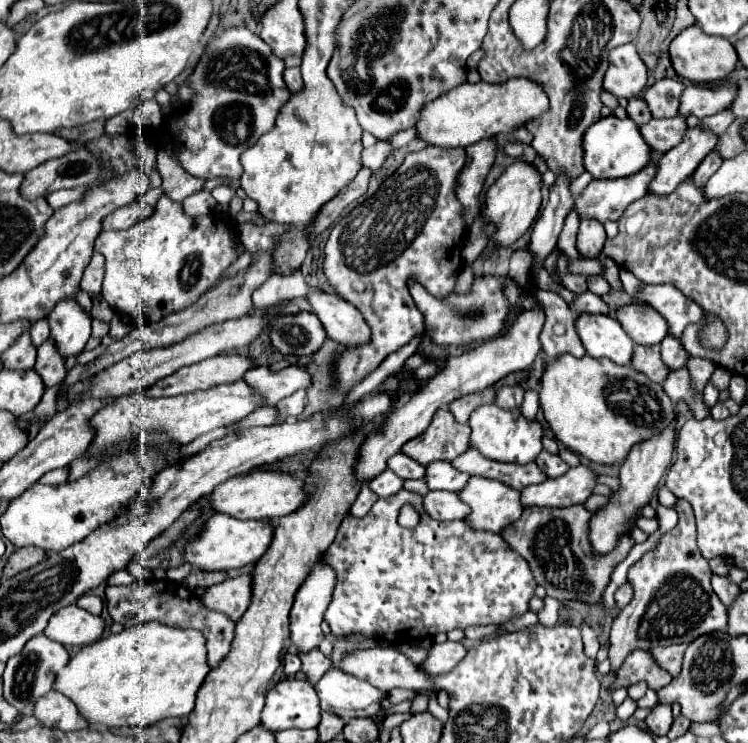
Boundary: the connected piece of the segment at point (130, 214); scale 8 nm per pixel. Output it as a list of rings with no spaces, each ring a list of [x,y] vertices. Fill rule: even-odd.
[[[134,201],[132,205],[124,205],[120,209],[116,209],[114,213],[106,215],[102,221],[102,231],[118,231],[118,229],[130,229],[132,225],[136,225],[142,217],[152,215],[152,207],[144,207],[138,201]]]

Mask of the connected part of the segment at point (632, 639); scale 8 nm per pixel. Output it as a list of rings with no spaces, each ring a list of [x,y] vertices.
[[[680,499],[676,503],[676,511],[680,515],[678,525],[664,533],[656,545],[654,551],[648,551],[642,555],[642,559],[630,567],[628,571],[628,581],[634,587],[634,597],[632,601],[618,613],[618,617],[612,623],[612,631],[610,631],[610,651],[608,651],[608,659],[610,659],[610,673],[616,673],[620,669],[620,665],[624,663],[624,659],[628,657],[628,653],[636,651],[636,649],[654,649],[658,645],[674,645],[674,643],[690,643],[694,641],[698,635],[704,633],[712,633],[712,631],[724,631],[726,629],[726,607],[718,601],[716,593],[712,591],[710,585],[710,577],[712,571],[708,567],[708,561],[702,557],[698,545],[696,545],[696,519],[692,513],[692,507],[688,501]]]

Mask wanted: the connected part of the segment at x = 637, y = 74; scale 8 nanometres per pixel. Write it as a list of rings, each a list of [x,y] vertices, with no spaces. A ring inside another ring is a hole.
[[[634,43],[612,49],[608,61],[610,61],[610,67],[604,77],[606,91],[626,99],[636,97],[644,91],[648,81],[648,69],[640,59]]]

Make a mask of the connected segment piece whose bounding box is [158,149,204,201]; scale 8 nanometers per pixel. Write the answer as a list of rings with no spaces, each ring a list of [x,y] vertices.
[[[168,149],[158,151],[158,171],[162,175],[162,189],[164,195],[170,197],[172,201],[184,201],[188,195],[196,193],[202,189],[204,179],[196,179],[170,157]]]

